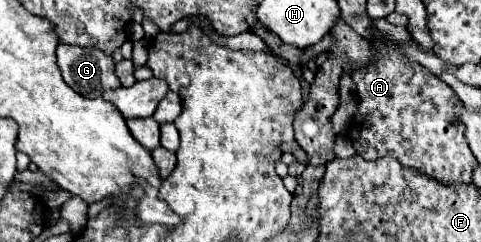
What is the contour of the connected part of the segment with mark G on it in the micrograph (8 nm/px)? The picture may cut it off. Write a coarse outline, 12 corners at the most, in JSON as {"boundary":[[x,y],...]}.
{"boundary":[[58,44],[64,82],[98,98],[120,86],[102,50]]}

